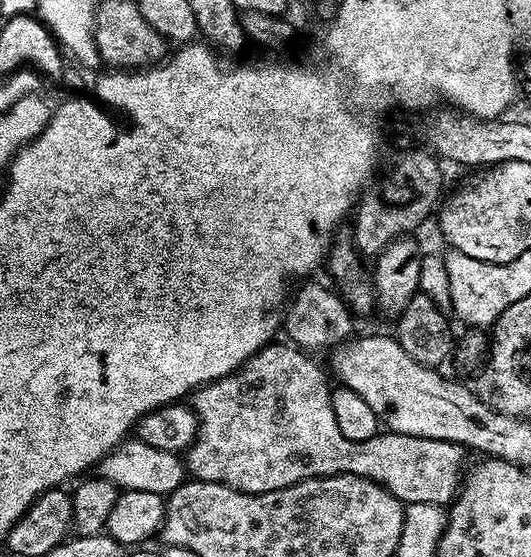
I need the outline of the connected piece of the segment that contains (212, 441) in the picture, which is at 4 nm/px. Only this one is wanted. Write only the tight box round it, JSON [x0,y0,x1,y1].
[183,342,466,506]

